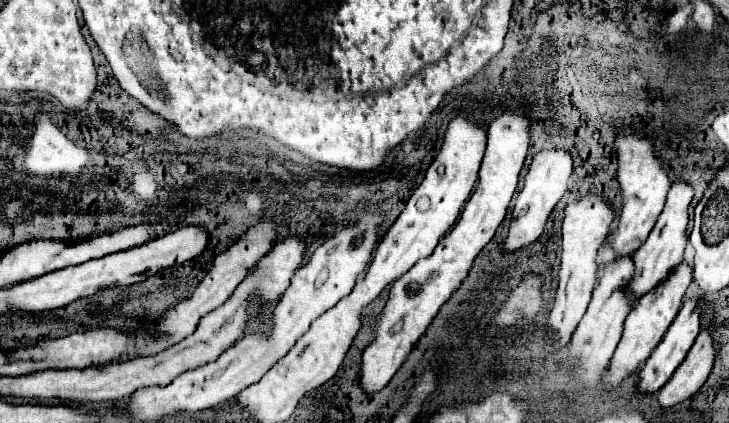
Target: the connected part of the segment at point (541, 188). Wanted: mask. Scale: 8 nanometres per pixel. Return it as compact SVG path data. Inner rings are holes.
M551 149L551 151L541 151L533 157L529 171L525 175L525 185L517 195L515 207L513 207L513 219L509 227L509 235L501 245L501 253L515 253L529 243L535 243L545 229L545 223L551 215L551 211L557 207L561 197L567 193L567 183L573 173L573 159L567 151L563 149Z

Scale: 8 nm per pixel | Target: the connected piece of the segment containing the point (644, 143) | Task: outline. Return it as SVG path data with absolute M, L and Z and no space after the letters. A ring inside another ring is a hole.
M631 127L621 129L621 135L617 139L617 149L619 149L619 171L617 171L617 181L621 187L621 213L619 213L619 225L613 231L611 237L611 247L617 257L629 257L633 255L643 241L649 237L657 217L663 211L667 193L669 193L669 179L667 173L661 169L653 149L651 141L643 137L643 133L635 133Z

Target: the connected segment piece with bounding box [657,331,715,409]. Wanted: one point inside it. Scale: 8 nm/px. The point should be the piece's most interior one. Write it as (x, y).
(688, 378)

